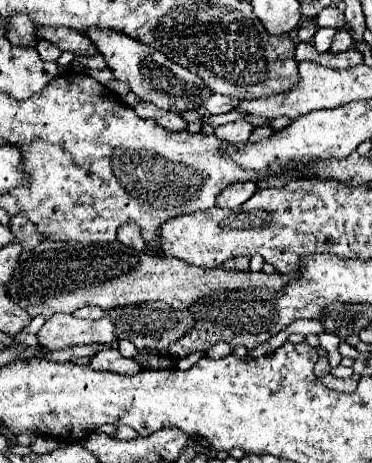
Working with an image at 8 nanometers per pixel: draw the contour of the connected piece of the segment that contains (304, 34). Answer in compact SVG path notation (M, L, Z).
M302 19L302 23L300 23L300 27L298 27L298 39L300 41L310 41L312 37L314 37L314 33L316 33L316 23L312 21L312 19Z

